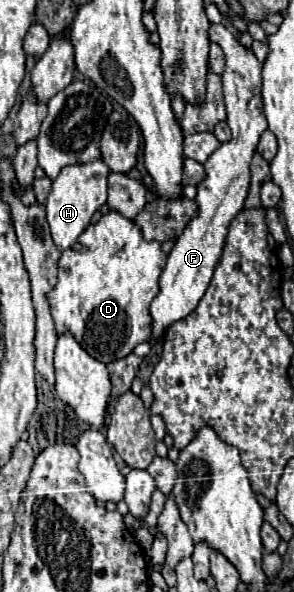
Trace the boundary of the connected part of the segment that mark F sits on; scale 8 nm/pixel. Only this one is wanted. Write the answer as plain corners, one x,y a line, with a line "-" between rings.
212,24
208,30
212,42
218,42
226,54
226,70
222,74
224,100
228,110
228,126
232,130
232,140
222,144
204,164
206,178
198,184
196,204
198,216
188,224
184,234
176,240
176,246
168,254
166,268
160,276
160,294
152,300
152,338
160,340
170,324
186,318
204,296
212,272
220,260
222,246
228,234
228,224
242,212
244,198
248,196
250,184
250,160
256,152
256,144
262,132
268,128
264,114
260,112
260,72
262,66
252,50
246,50
222,24

